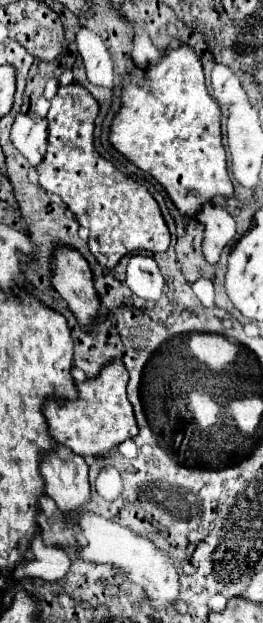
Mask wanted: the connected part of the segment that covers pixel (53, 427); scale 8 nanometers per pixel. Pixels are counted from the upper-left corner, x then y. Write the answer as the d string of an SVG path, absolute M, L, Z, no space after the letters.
M120 360L110 362L96 378L78 384L78 400L50 400L44 406L44 416L52 438L76 452L78 456L104 456L116 450L124 440L138 434L132 404L126 396L128 372Z

